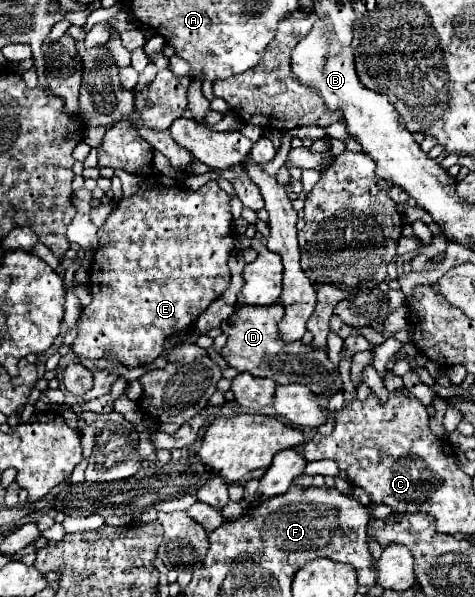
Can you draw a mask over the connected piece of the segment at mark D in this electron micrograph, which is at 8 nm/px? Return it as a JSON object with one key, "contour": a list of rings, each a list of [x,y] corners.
{"contour":[[[272,304],[264,308],[252,306],[236,306],[232,316],[220,324],[222,334],[228,336],[228,342],[222,348],[222,358],[236,368],[238,372],[248,372],[258,378],[272,378],[278,384],[298,382],[308,386],[314,394],[332,396],[336,390],[344,390],[338,370],[334,370],[328,354],[314,350],[312,346],[304,346],[302,342],[284,344],[276,332],[276,322],[282,318],[282,306]]]}

